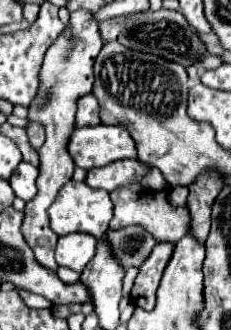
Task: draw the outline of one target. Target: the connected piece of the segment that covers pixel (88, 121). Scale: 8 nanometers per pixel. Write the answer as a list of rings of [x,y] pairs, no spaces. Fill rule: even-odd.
[[[93,93],[85,95],[79,99],[77,103],[77,127],[89,127],[89,125],[99,125],[99,105],[97,99],[93,97]]]

